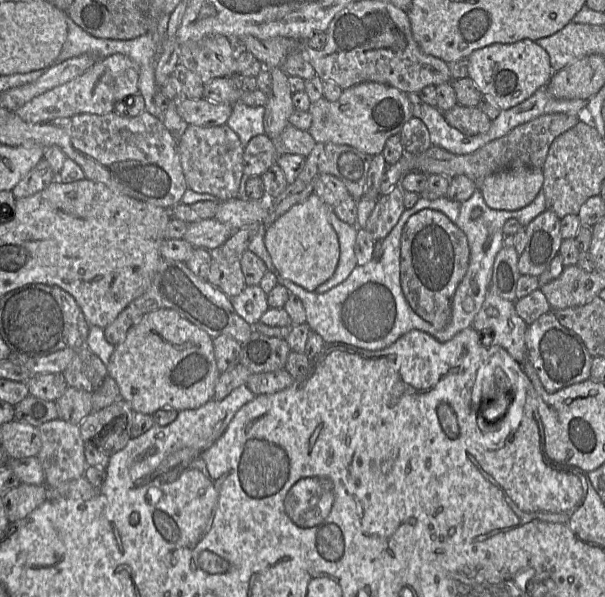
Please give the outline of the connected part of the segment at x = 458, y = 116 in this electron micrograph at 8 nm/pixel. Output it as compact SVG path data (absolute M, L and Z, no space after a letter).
M459 104L444 112L446 122L467 136L486 133L492 121L476 107L464 107Z

